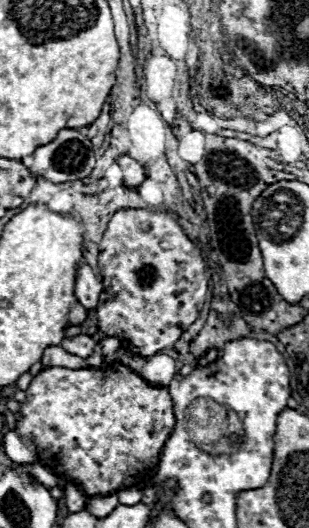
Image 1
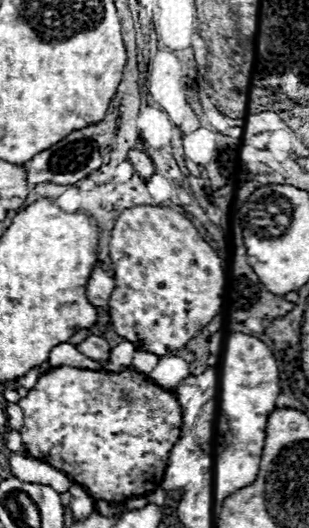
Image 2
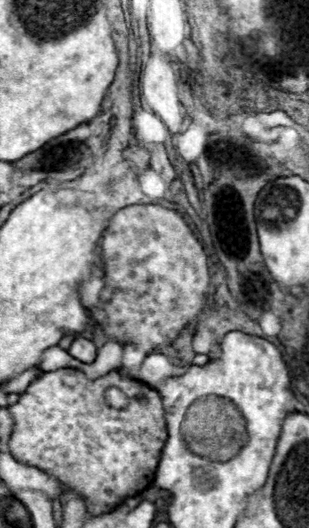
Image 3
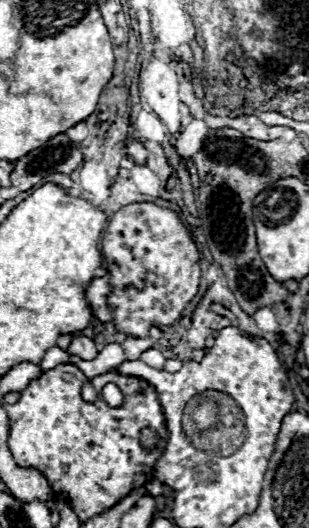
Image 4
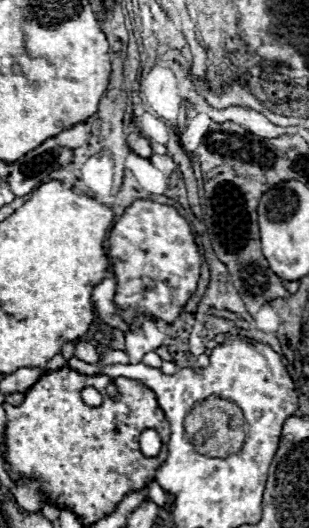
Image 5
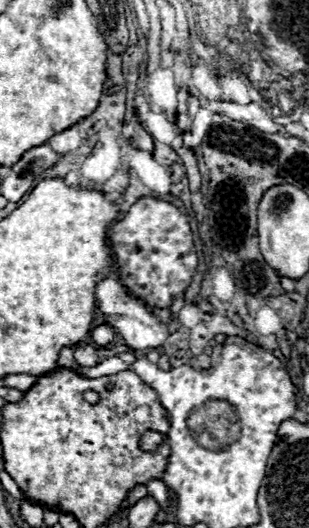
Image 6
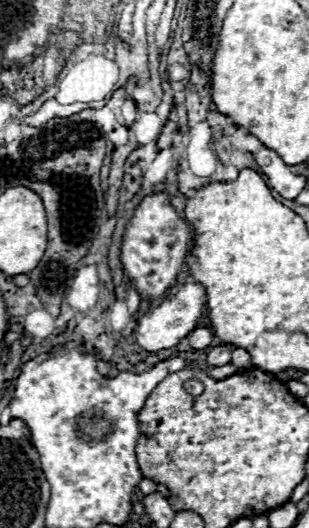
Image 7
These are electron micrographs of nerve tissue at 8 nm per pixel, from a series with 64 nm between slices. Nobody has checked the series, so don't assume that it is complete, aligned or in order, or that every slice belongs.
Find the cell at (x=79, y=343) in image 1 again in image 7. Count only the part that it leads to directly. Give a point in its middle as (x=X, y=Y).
(x=219, y=356)

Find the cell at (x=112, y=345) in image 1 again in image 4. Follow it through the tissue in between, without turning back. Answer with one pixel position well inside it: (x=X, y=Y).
(x=113, y=356)

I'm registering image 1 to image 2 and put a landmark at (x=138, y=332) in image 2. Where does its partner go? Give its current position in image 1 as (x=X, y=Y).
(x=126, y=330)

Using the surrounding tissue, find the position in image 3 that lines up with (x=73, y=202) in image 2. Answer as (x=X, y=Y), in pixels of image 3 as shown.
(x=67, y=202)

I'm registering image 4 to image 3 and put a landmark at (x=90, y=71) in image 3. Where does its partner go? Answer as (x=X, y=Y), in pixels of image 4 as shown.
(x=89, y=69)

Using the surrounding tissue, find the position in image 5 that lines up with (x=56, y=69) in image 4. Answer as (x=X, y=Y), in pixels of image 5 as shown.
(x=56, y=67)

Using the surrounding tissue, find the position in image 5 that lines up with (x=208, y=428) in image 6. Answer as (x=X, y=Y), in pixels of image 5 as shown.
(x=209, y=431)

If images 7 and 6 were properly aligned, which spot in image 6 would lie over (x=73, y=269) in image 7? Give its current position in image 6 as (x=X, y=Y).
(x=234, y=268)

